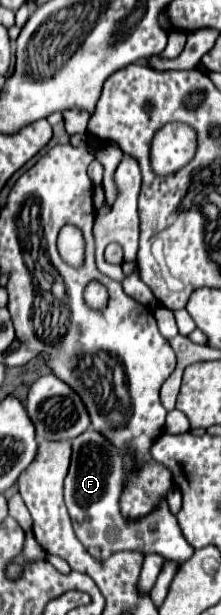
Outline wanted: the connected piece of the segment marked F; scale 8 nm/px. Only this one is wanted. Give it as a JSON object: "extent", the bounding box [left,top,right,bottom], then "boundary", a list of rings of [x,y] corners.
{"extent":[64,429,194,563],"boundary":[[[88,429],[82,437],[72,441],[72,463],[68,477],[64,481],[64,501],[72,517],[74,533],[86,551],[104,561],[116,551],[138,549],[142,553],[160,553],[164,559],[174,563],[184,563],[194,555],[194,549],[182,537],[176,517],[170,513],[166,501],[162,499],[154,511],[144,517],[128,519],[120,511],[120,497],[126,485],[126,477],[136,473],[136,455],[126,449],[122,451],[110,443],[102,433]]]}

